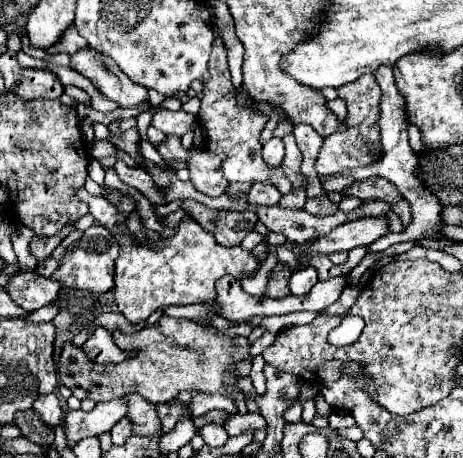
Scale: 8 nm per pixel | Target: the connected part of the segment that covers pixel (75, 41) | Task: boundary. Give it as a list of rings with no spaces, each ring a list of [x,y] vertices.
[[[68,27],[68,33],[62,35],[62,43],[58,47],[52,47],[48,53],[78,53],[80,49],[88,47],[88,43],[80,37],[80,33],[76,31],[76,27]]]

